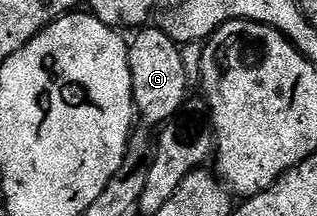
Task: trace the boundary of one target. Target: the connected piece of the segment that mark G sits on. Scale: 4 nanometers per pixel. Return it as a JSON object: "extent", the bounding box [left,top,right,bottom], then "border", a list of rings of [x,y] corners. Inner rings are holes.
{"extent":[127,28,187,127],"border":[[[143,28],[135,39],[130,39],[127,47],[131,83],[135,97],[135,109],[138,121],[147,126],[162,127],[170,123],[171,118],[183,106],[187,98],[187,66],[183,63],[182,49],[173,48],[172,40],[158,28]]]}

